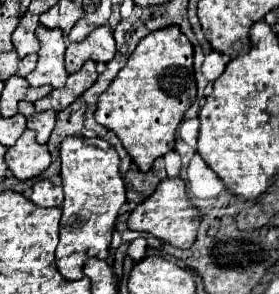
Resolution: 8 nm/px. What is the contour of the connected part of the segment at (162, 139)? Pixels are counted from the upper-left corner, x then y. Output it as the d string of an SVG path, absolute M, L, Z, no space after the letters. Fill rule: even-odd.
M178 26L152 32L140 40L122 72L118 72L110 88L98 98L98 108L94 112L96 122L120 138L122 146L142 172L148 172L158 156L164 156L174 148L176 128L184 118L184 112L196 100L192 54L194 48Z

